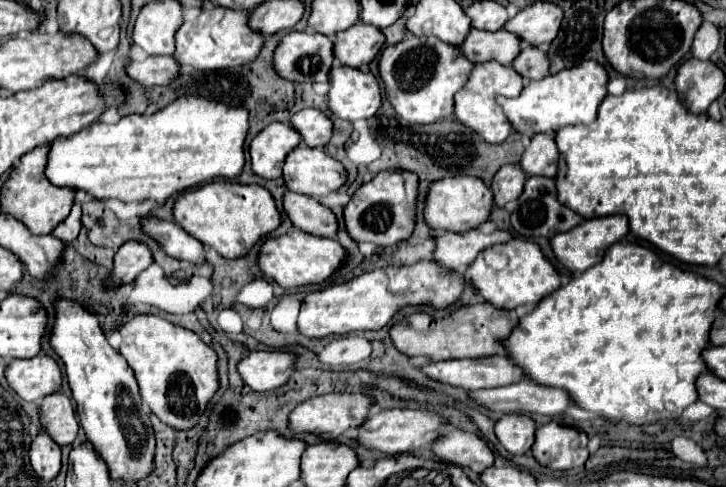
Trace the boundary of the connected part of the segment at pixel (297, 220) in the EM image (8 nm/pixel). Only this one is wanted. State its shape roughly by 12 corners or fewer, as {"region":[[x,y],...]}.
{"region":[[287,190],[283,210],[301,232],[337,236],[333,212]]}

